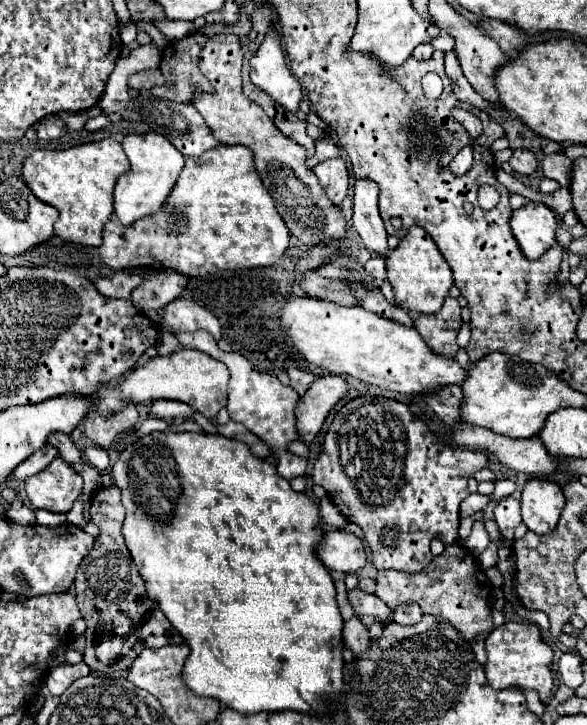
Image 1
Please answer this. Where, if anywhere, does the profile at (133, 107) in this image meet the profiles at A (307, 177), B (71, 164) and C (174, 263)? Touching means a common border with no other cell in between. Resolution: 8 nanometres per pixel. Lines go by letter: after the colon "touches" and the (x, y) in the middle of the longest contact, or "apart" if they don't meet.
A: touches (206, 123)
B: apart
C: touches (203, 153)

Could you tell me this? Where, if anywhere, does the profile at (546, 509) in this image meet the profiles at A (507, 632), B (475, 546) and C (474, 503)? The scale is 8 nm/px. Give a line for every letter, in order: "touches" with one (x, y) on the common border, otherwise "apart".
A: apart
B: apart
C: apart

